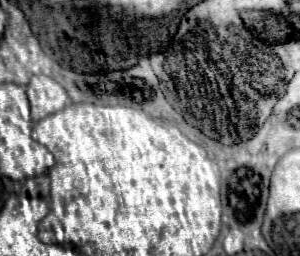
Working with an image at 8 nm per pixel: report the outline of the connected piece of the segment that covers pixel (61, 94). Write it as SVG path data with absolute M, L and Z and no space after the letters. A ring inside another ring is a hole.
M33 76L27 84L27 96L31 102L31 120L39 122L59 110L69 102L65 88L49 76Z

